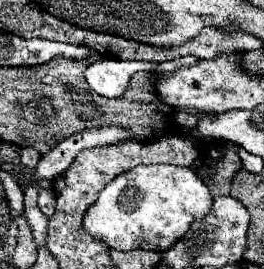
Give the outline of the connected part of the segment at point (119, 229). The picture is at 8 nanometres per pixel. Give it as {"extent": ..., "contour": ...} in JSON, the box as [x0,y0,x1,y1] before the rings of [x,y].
{"extent":[84,166,212,252],"contour":[[[138,166],[124,172],[120,176],[120,184],[118,178],[114,178],[98,194],[98,200],[86,212],[84,226],[92,236],[102,238],[116,250],[144,248],[166,252],[192,228],[194,222],[210,212],[212,202],[208,186],[190,168]]]}

